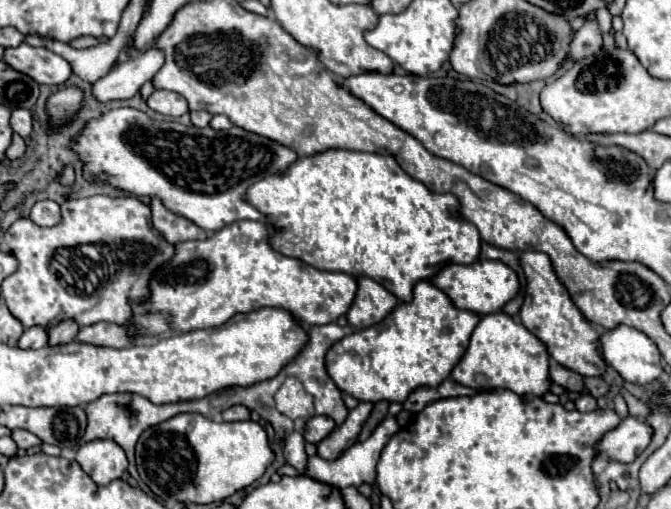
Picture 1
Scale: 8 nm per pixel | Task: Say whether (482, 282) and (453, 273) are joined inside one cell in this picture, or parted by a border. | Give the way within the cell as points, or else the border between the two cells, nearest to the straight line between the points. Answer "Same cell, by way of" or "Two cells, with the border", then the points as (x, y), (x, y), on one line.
Same cell, by way of (466, 276)

